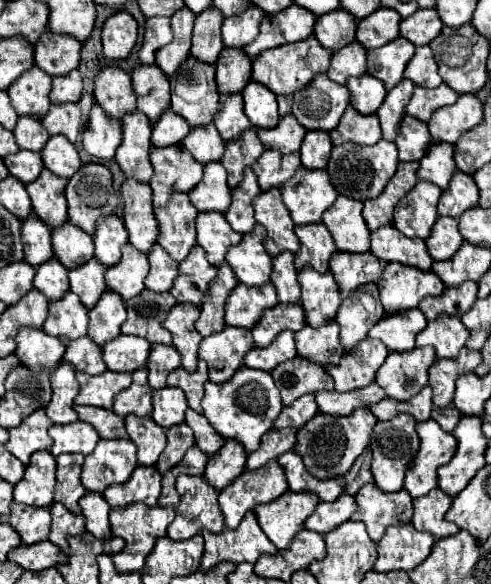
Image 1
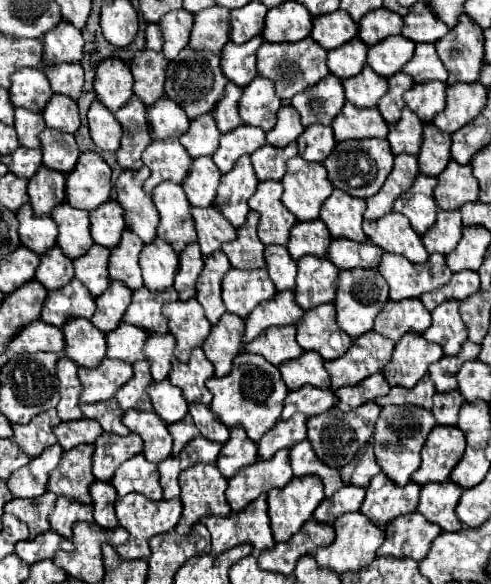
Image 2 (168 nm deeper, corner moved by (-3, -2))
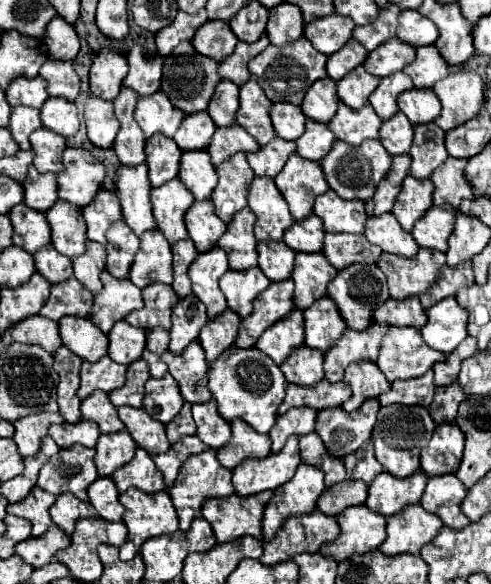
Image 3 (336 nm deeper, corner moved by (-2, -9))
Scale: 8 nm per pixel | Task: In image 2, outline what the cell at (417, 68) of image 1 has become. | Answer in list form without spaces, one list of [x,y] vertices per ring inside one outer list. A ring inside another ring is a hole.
[[[417,44],[415,56],[411,58],[411,62],[407,62],[407,66],[403,66],[403,72],[409,74],[417,84],[431,80],[439,82],[447,80],[447,70],[439,60],[433,44]]]

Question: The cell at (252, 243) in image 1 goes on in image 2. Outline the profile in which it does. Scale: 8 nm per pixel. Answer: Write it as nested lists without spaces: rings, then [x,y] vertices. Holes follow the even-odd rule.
[[[251,210],[245,226],[237,230],[235,242],[227,242],[227,246],[223,246],[223,252],[227,254],[231,266],[237,270],[265,268],[265,260],[263,260],[265,246],[257,236],[257,224],[259,224],[259,214]]]

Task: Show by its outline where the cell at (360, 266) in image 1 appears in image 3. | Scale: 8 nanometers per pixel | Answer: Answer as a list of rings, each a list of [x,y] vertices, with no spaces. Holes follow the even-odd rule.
[[[326,233],[322,253],[326,253],[326,247],[328,247],[326,257],[336,269],[344,269],[352,263],[378,261],[382,253],[364,235],[346,235],[346,233]]]

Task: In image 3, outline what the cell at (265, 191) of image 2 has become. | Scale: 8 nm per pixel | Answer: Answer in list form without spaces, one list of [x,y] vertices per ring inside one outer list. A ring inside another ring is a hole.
[[[254,177],[248,187],[248,205],[256,213],[256,225],[254,225],[254,237],[258,241],[280,241],[284,231],[294,223],[294,217],[288,211],[286,201],[282,199],[280,191],[274,185],[274,179],[270,177]]]

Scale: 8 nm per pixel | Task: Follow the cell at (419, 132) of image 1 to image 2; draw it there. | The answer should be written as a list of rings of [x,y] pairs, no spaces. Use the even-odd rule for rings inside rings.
[[[405,106],[401,120],[395,126],[389,126],[387,140],[391,142],[391,150],[395,156],[399,154],[417,156],[423,144],[423,122]]]

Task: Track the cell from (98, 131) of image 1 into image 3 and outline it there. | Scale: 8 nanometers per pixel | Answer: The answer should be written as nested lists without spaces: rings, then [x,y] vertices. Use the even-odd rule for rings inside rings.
[[[90,95],[86,101],[86,109],[84,109],[84,119],[86,119],[86,127],[88,127],[88,139],[102,149],[112,147],[120,123],[114,117],[114,107],[112,101],[104,101],[100,97]]]

